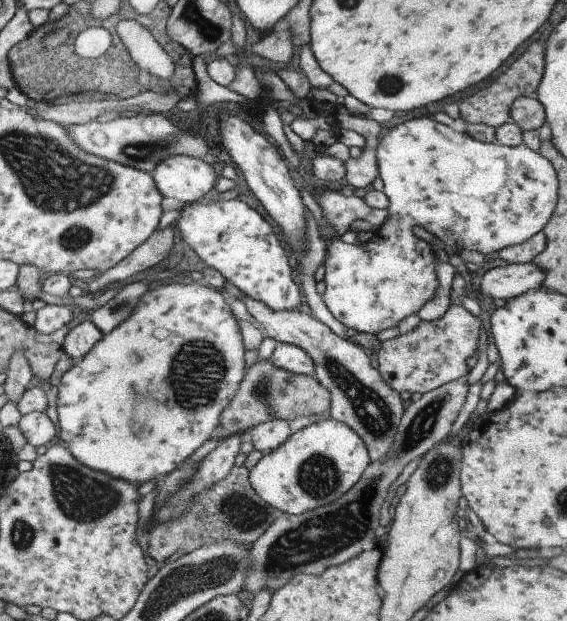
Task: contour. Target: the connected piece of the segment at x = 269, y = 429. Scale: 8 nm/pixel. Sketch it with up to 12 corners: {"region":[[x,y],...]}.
{"region":[[273,419],[252,432],[255,450],[270,455],[292,435],[290,421]]}

